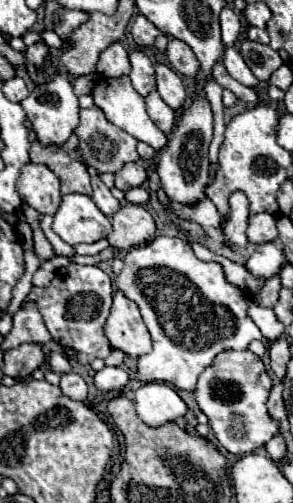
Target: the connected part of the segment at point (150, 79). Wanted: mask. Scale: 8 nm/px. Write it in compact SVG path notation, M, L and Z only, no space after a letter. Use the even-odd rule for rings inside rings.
M142 51L130 53L130 63L132 63L130 81L132 81L134 89L136 89L142 97L146 97L148 93L152 93L152 91L156 89L154 65L150 63L150 59L148 59Z

